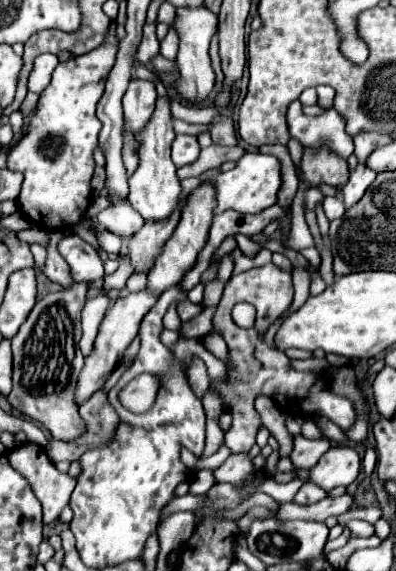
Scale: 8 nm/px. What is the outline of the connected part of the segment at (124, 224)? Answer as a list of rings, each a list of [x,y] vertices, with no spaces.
[[[112,207],[112,209],[106,209],[106,213],[98,213],[96,221],[106,227],[110,233],[116,233],[120,235],[122,239],[130,239],[142,225],[142,215],[134,209],[118,209],[118,207]]]

